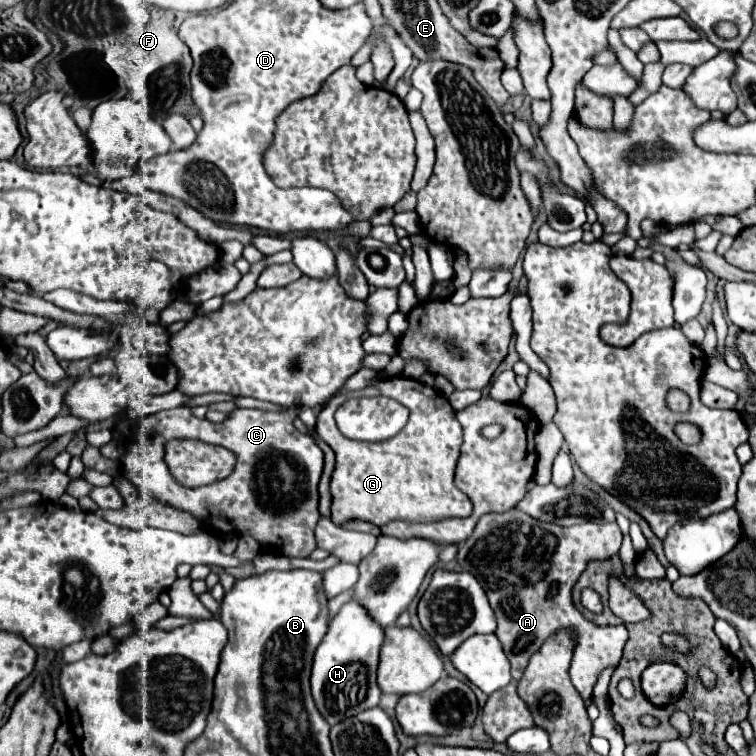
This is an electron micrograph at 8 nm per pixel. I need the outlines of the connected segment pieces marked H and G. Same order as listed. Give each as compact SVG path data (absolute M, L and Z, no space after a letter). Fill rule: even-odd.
M348 602L342 610L330 620L328 632L322 638L320 646L314 652L312 664L312 696L322 718L336 726L338 722L358 714L360 710L368 710L378 706L380 688L376 684L376 668L378 668L378 652L384 640L384 630L370 620L366 610L356 602ZM358 692L360 692L360 710L358 710Z
M384 378L376 386L332 398L318 414L316 432L336 454L336 468L330 482L332 522L336 526L352 518L384 526L392 520L436 522L470 516L472 500L454 486L454 468L462 446L462 426L456 420L456 410L450 406L448 398L434 388L410 378ZM364 394L388 396L406 406L410 410L406 426L396 436L382 442L358 442L342 436L334 412L350 396L362 398Z

